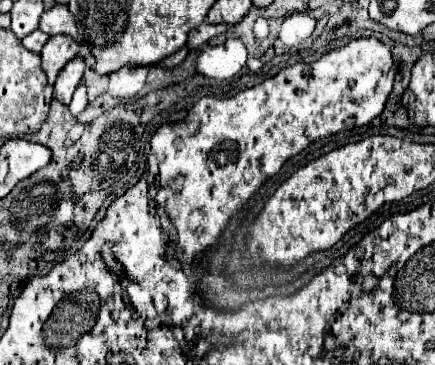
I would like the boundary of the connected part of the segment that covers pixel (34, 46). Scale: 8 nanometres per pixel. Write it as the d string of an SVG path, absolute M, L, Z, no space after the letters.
M34 30L32 34L28 34L22 42L24 42L24 46L28 48L28 50L32 50L32 52L36 52L36 54L40 54L40 50L44 48L44 44L50 40L50 36L48 34L44 34L42 30Z

